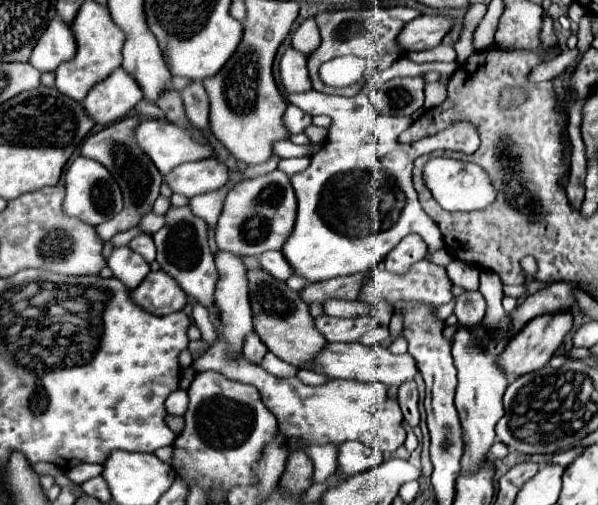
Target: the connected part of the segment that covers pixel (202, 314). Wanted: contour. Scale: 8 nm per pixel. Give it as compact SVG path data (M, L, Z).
M196 304L193 306L191 318L194 324L200 329L201 338L211 347L217 338L217 334L215 333L209 312L200 304Z

